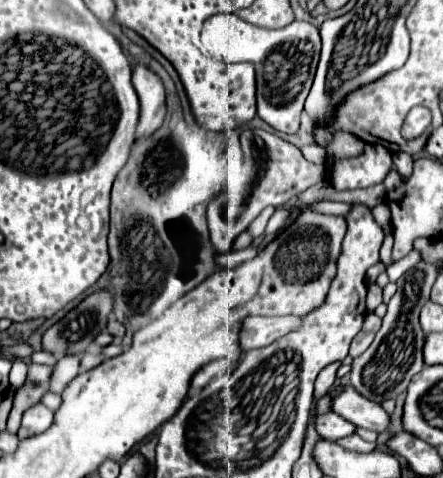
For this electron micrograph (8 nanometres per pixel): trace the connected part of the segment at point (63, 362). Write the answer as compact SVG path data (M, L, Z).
M70 354L64 356L56 362L54 372L52 372L52 382L50 382L50 390L52 392L62 392L64 386L78 374L78 366L80 366L80 356L78 354Z

